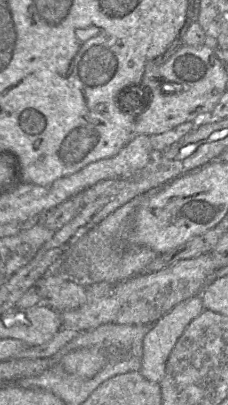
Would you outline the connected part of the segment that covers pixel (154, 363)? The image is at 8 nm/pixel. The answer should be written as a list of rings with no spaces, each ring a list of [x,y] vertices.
[[[194,296],[176,305],[152,325],[143,340],[139,371],[147,380],[161,383],[165,376],[167,360],[176,342],[203,310],[201,296]]]

